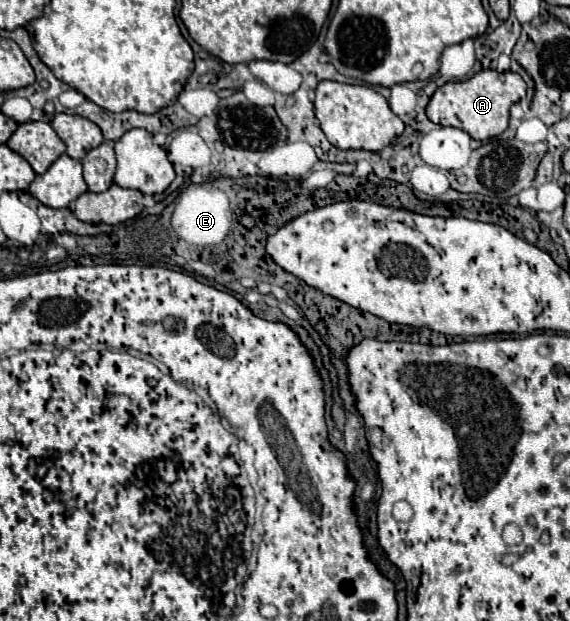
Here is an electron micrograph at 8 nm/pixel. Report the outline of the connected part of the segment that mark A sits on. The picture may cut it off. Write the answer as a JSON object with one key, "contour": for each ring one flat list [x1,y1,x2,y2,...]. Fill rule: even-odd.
{"contour":[[495,69,479,71,467,81,441,85,427,105,427,117,433,123,457,127,473,139,485,141,501,135,509,125,509,107,525,97,525,81,517,73,499,73]]}

